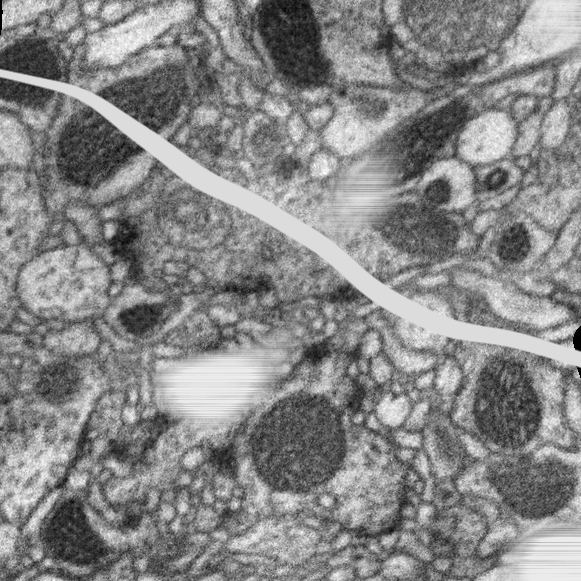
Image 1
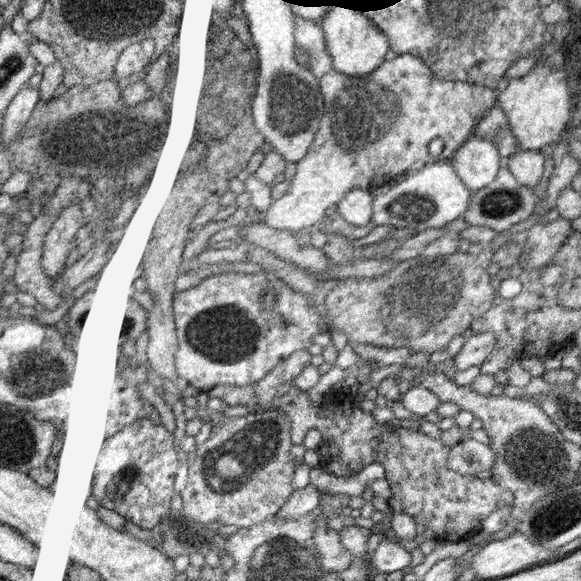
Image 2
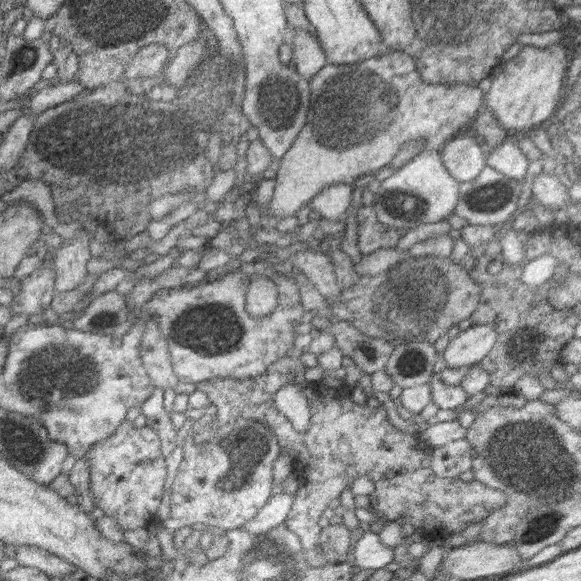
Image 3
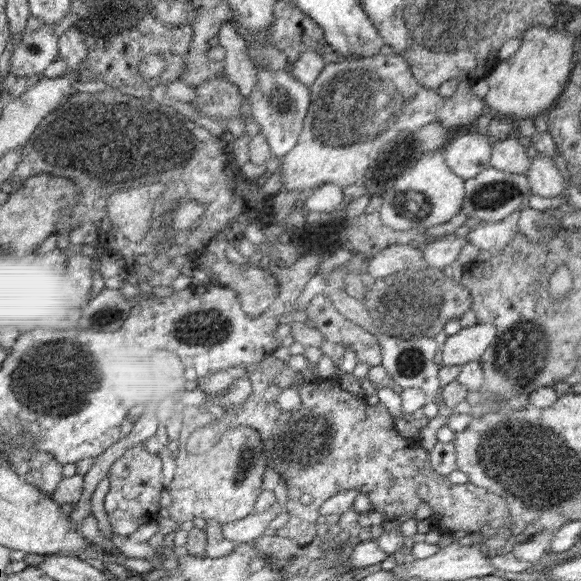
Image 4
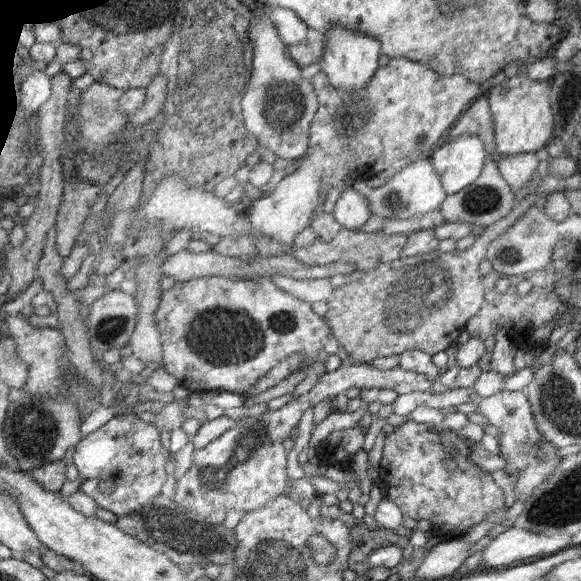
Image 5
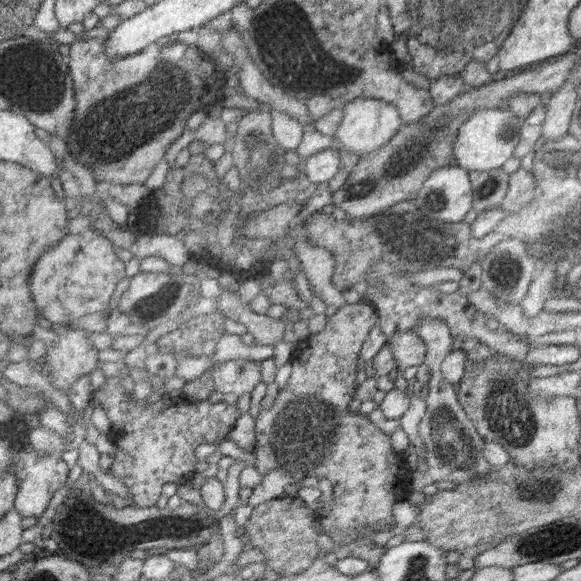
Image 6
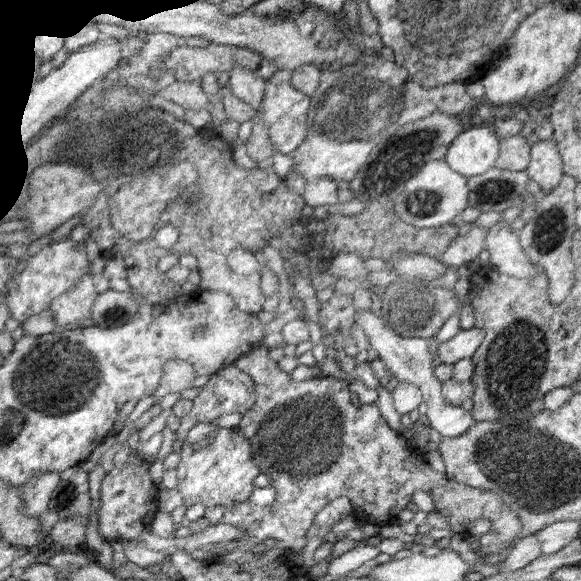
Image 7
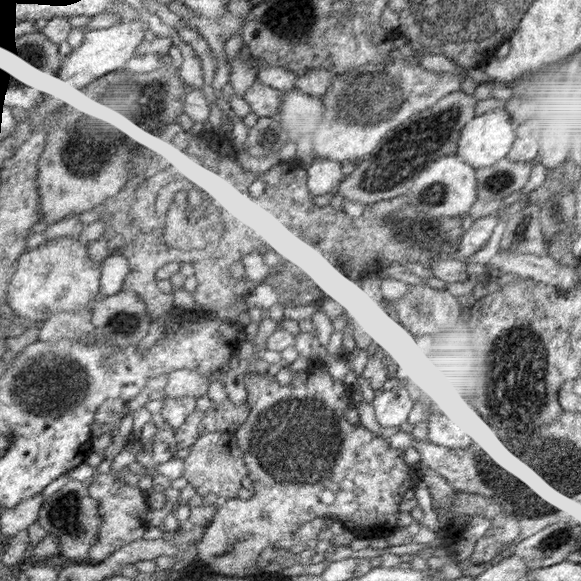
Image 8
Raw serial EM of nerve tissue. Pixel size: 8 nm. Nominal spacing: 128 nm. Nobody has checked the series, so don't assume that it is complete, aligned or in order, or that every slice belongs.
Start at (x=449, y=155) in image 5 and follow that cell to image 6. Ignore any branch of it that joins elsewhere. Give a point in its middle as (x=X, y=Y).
(x=488, y=138)

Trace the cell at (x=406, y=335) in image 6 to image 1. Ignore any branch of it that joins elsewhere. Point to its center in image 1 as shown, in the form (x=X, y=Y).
(x=408, y=362)

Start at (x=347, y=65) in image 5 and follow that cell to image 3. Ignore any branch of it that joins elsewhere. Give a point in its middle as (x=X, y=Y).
(x=346, y=33)

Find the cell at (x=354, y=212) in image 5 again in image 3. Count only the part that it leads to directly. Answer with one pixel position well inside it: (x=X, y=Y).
(x=333, y=204)

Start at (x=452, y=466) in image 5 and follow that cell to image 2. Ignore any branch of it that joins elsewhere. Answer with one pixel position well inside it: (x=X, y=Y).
(x=421, y=484)

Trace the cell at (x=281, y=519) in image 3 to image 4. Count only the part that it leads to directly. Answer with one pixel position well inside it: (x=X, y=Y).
(x=251, y=529)

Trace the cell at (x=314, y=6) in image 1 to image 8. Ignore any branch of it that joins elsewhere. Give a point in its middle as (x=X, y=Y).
(x=306, y=27)

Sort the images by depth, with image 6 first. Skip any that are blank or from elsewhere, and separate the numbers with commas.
6, 1, 8, 7, 4, 3, 2, 5

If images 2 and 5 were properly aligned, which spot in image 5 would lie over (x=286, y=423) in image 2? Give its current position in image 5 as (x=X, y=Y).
(x=280, y=422)

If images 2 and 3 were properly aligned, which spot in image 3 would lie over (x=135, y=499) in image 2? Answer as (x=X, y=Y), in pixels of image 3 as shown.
(x=124, y=497)

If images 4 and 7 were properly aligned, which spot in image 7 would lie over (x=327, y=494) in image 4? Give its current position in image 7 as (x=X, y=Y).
(x=327, y=494)

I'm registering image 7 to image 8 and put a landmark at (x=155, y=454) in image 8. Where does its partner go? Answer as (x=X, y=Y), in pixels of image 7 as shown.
(x=157, y=451)

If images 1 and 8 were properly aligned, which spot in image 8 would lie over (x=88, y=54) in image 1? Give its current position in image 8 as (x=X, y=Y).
(x=91, y=52)

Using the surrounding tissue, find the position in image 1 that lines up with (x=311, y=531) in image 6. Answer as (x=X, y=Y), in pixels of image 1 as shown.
(x=305, y=543)

